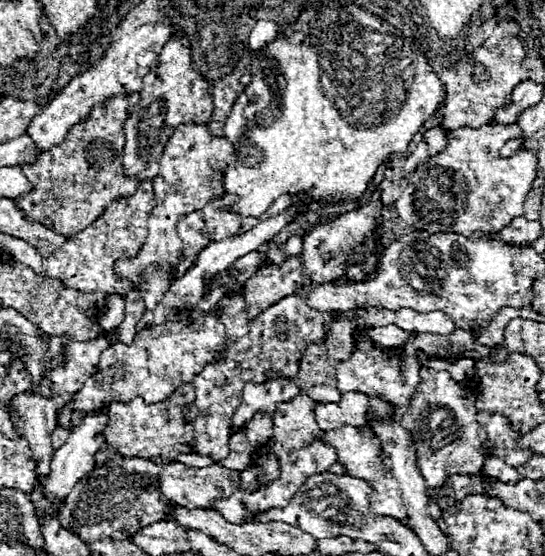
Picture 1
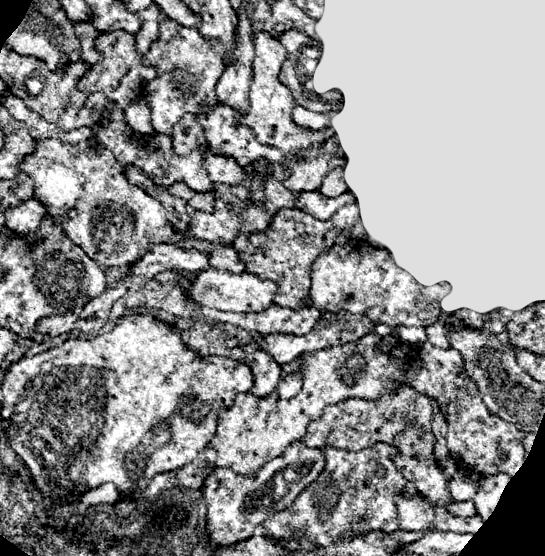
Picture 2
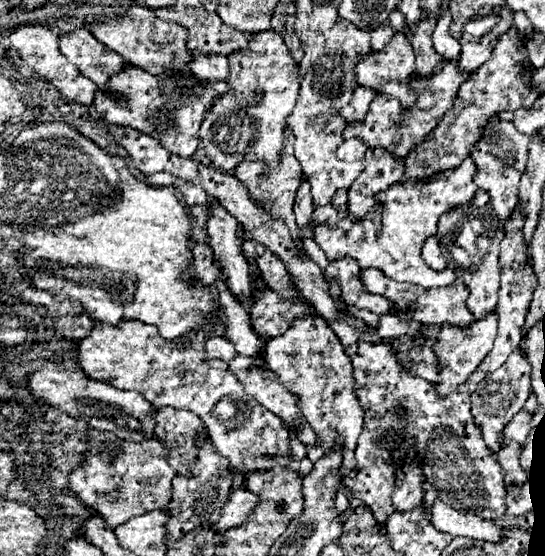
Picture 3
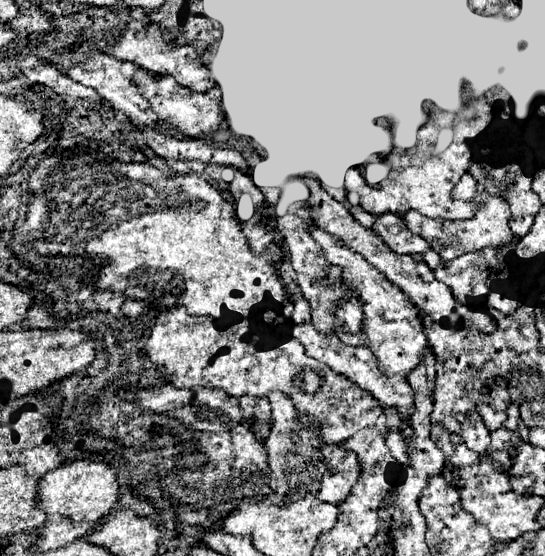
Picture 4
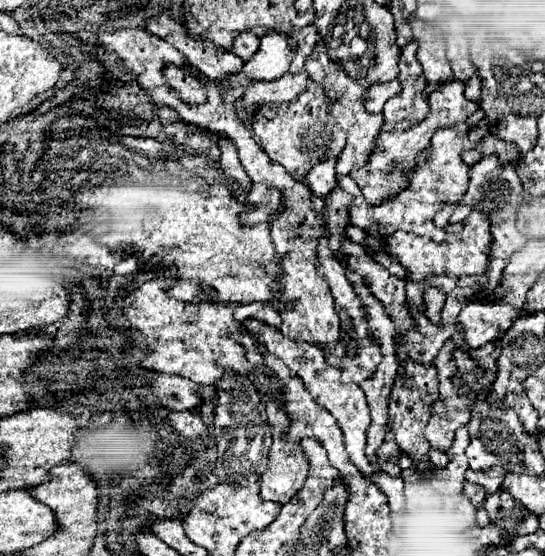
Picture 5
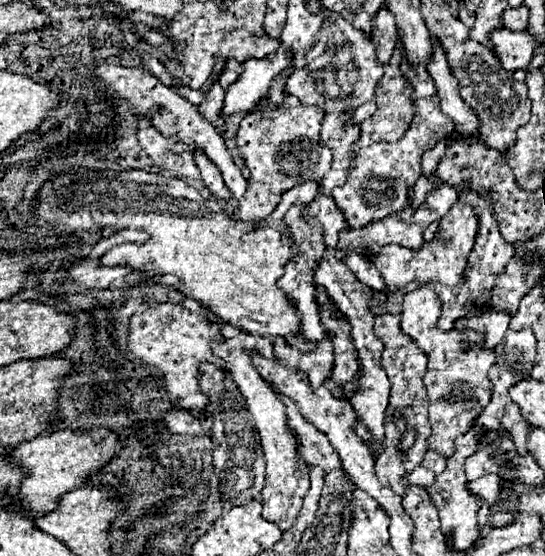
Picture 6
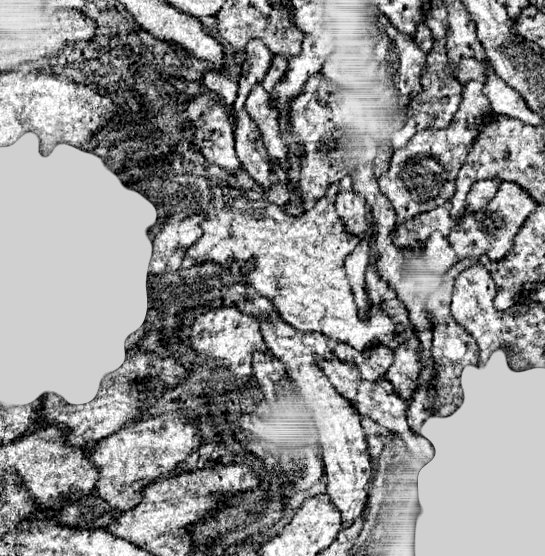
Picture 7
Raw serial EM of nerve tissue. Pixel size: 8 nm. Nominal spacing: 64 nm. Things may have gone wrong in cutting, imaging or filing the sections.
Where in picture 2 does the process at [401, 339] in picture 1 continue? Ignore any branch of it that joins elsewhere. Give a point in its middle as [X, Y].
[204, 202]

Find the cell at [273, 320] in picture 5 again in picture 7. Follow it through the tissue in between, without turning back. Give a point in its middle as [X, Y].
[348, 462]

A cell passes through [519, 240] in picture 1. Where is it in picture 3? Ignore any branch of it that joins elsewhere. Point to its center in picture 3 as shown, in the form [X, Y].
[216, 67]

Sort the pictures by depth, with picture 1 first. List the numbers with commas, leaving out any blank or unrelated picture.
1, 2, 3, 4, 5, 6, 7

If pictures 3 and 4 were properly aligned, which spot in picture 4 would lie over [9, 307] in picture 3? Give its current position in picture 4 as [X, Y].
[65, 327]

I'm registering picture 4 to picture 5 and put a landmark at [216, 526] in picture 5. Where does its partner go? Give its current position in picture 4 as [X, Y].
[289, 538]

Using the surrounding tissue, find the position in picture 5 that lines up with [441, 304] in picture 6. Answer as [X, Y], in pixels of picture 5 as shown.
[453, 291]

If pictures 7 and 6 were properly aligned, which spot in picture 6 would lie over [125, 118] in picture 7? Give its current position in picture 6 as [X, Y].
[84, 117]

